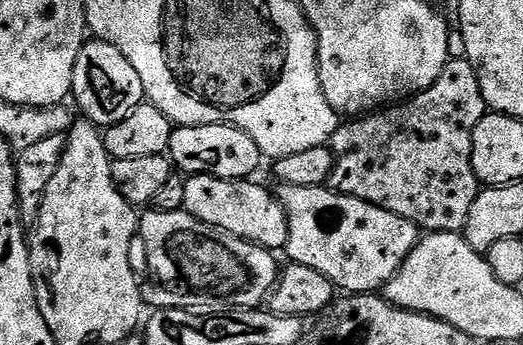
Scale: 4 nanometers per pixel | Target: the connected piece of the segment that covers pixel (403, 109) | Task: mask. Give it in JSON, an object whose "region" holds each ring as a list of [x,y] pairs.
{"region":[[[451,58],[444,66],[440,78],[428,90],[417,92],[409,100],[401,101],[393,106],[387,106],[373,114],[367,114],[353,122],[339,123],[330,139],[328,147],[334,151],[334,169],[328,181],[328,187],[333,192],[339,192],[352,198],[360,198],[372,206],[380,206],[380,210],[388,210],[392,214],[400,214],[400,218],[408,218],[423,233],[457,232],[461,233],[468,222],[468,213],[472,210],[472,202],[476,202],[480,185],[476,174],[472,170],[472,134],[478,123],[487,116],[488,109],[484,102],[484,94],[480,90],[480,78],[476,78],[476,70],[465,58]]]}

